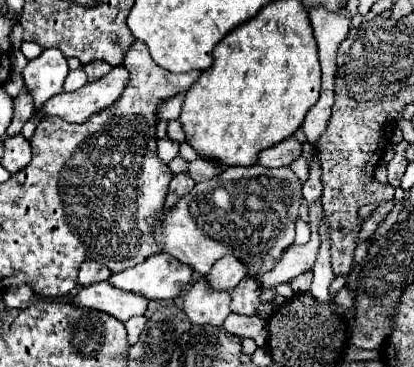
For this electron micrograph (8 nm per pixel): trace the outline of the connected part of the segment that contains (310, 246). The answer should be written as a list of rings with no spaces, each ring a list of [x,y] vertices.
[[[319,203],[309,205],[309,227],[311,227],[311,239],[305,245],[289,245],[289,249],[285,249],[285,253],[281,253],[281,257],[277,259],[277,263],[273,265],[273,269],[261,273],[259,283],[261,287],[275,287],[279,283],[289,283],[291,279],[295,279],[297,275],[311,271],[317,251],[319,251],[319,233],[317,233],[317,221],[321,217],[323,209]]]

